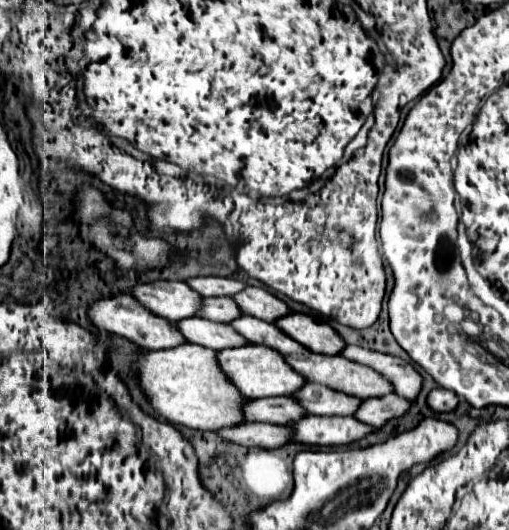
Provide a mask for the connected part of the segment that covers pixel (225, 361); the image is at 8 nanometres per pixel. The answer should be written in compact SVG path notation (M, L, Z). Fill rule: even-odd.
M245 345L245 347L233 347L233 349L223 349L217 355L219 365L223 371L233 379L233 383L241 389L241 393L249 399L259 399L259 397L277 397L277 395L293 395L297 389L301 389L307 381L303 375L299 375L279 351L265 347L265 345Z

